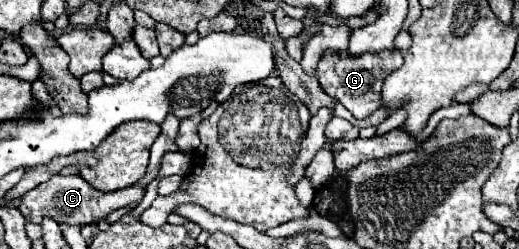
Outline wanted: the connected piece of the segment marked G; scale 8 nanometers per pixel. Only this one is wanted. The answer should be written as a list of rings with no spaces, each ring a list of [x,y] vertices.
[[[400,50],[366,52],[366,56],[358,56],[358,60],[350,60],[350,56],[328,56],[322,62],[322,68],[318,64],[316,78],[328,96],[336,98],[354,118],[362,120],[382,106],[382,82],[390,72],[400,68],[402,62],[404,58]]]

